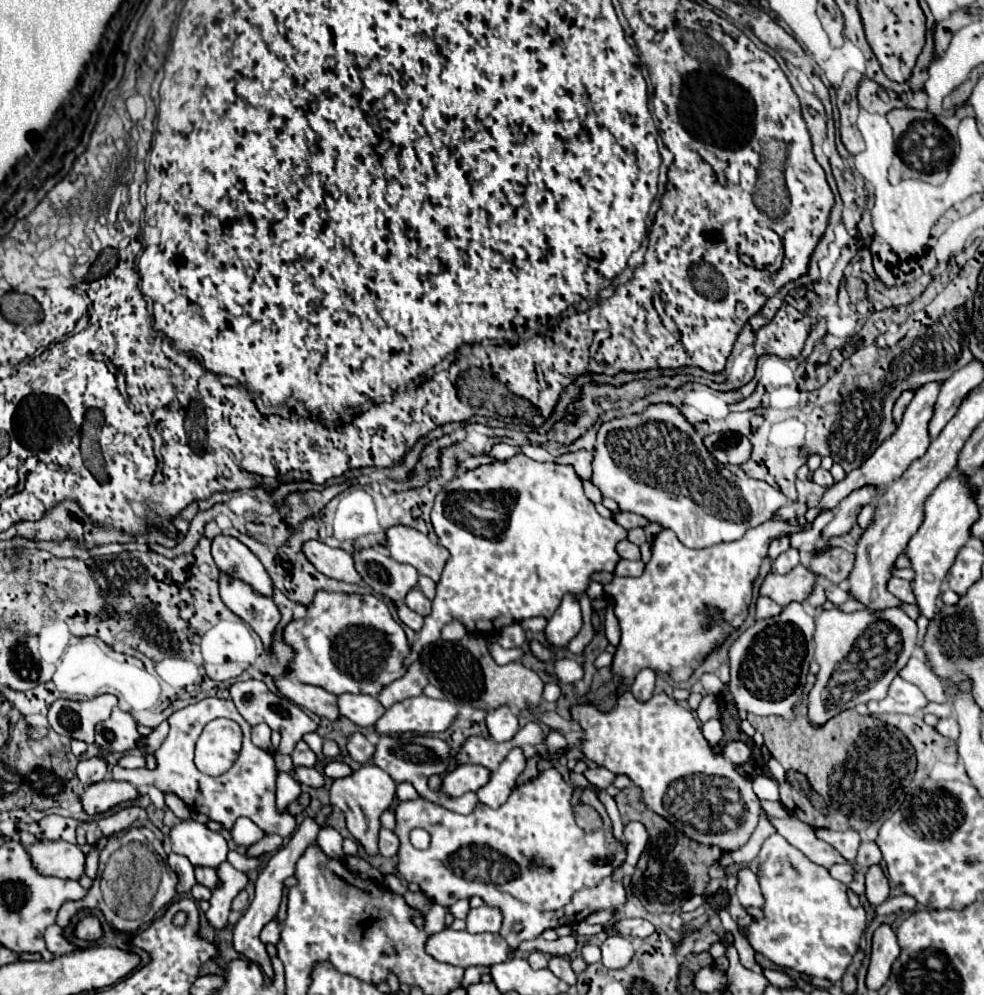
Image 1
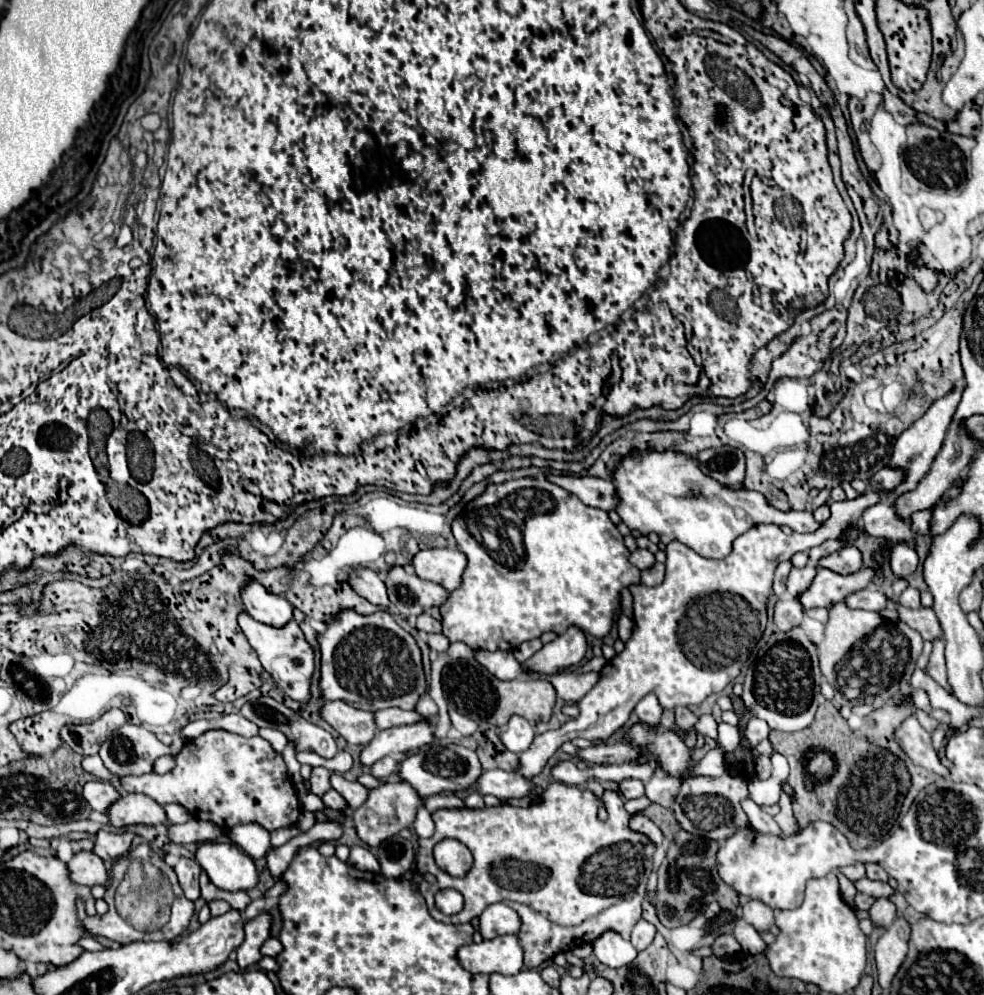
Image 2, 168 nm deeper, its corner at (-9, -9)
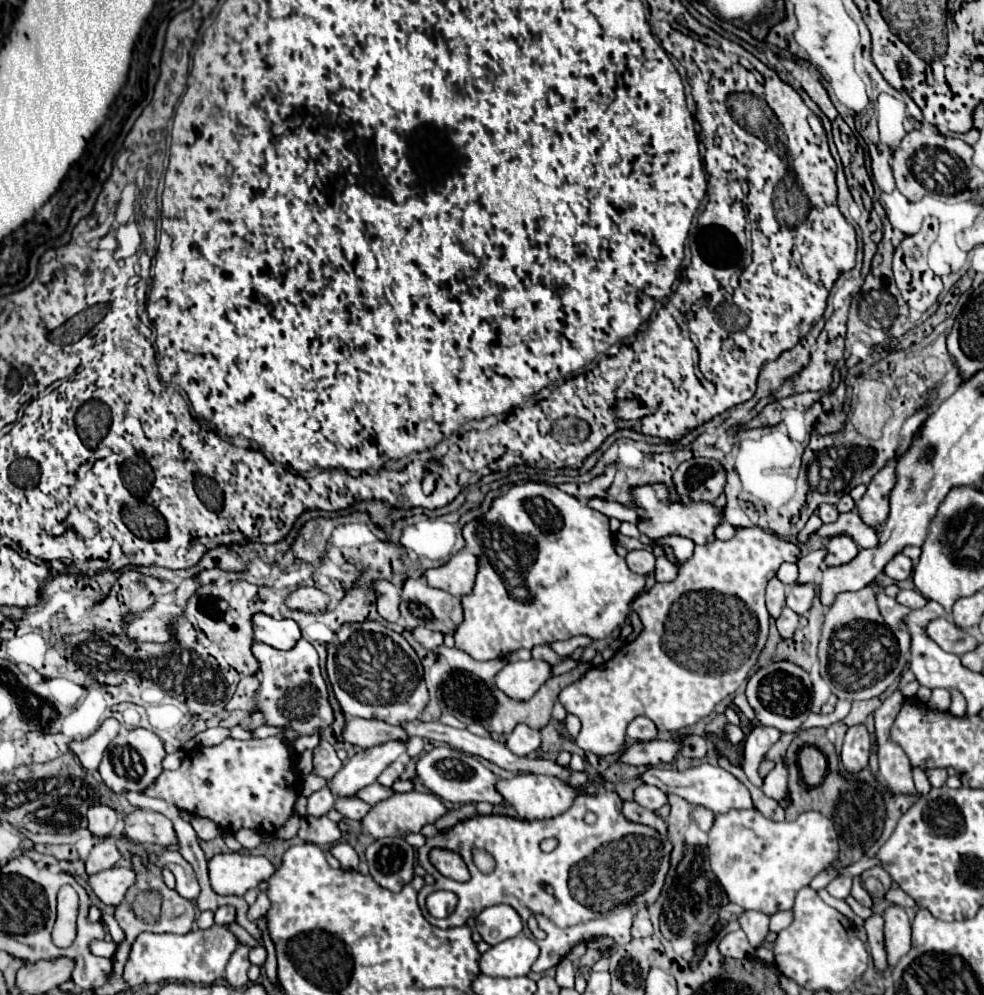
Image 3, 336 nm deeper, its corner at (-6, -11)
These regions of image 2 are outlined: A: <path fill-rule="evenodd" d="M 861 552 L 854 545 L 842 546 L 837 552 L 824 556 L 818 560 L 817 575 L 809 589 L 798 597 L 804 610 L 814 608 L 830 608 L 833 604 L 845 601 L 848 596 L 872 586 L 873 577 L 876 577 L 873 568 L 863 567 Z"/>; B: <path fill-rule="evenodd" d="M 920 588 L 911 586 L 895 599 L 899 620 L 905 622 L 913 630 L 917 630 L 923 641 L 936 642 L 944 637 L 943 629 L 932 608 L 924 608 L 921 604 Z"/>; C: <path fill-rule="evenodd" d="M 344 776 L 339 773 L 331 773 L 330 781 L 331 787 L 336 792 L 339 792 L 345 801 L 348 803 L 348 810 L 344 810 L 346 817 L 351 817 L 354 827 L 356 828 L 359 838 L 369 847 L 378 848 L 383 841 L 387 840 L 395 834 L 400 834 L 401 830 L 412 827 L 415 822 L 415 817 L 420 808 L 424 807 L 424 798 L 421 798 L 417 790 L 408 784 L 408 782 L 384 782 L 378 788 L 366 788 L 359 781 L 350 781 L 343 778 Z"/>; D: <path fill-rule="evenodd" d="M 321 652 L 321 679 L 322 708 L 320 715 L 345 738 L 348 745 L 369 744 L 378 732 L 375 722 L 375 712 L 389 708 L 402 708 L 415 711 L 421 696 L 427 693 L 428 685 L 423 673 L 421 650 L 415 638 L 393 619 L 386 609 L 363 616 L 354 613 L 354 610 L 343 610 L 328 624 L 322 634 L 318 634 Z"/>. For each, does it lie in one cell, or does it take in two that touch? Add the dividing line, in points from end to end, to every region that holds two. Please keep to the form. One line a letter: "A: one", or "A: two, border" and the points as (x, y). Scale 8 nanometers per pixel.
A: two, border (818, 567), (826, 567), (844, 574), (852, 573), (862, 567)
B: two, border (896, 604), (906, 608), (921, 607)
C: two, border (370, 789), (363, 803), (350, 812), (351, 816)
D: two, border (322, 701), (346, 701), (353, 706), (360, 709), (368, 709), (374, 713)

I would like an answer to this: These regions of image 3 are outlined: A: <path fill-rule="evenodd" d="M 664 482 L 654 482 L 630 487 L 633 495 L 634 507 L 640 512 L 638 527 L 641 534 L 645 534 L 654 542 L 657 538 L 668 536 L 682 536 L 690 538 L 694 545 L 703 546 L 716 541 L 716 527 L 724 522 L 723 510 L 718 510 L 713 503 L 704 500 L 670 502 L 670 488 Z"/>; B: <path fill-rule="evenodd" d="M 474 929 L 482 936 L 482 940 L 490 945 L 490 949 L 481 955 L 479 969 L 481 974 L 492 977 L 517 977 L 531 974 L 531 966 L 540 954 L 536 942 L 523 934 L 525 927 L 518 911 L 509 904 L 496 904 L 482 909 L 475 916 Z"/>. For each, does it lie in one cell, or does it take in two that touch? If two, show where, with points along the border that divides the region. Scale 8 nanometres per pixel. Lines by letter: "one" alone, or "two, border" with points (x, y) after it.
A: one
B: two, border (522, 933), (520, 932), (512, 937), (503, 939), (491, 947)

